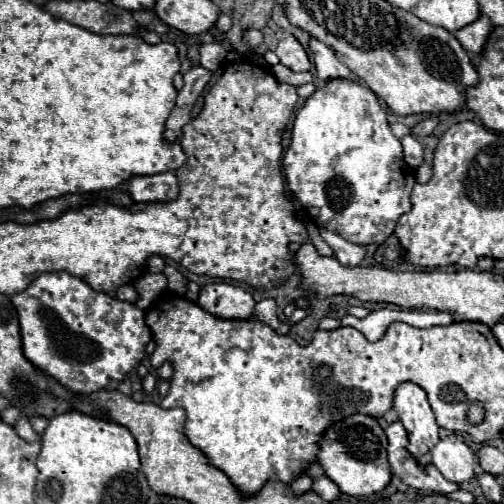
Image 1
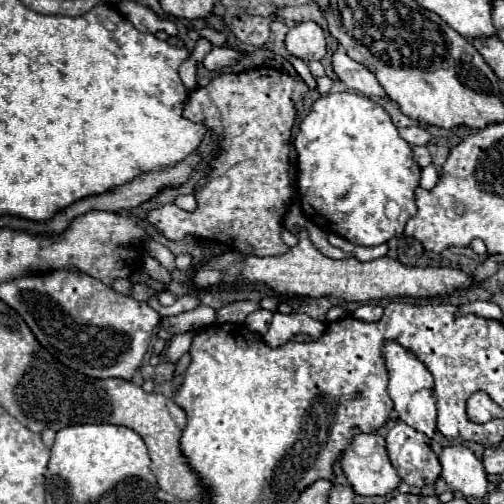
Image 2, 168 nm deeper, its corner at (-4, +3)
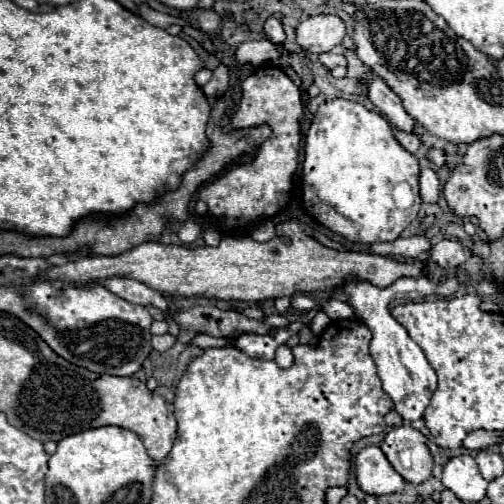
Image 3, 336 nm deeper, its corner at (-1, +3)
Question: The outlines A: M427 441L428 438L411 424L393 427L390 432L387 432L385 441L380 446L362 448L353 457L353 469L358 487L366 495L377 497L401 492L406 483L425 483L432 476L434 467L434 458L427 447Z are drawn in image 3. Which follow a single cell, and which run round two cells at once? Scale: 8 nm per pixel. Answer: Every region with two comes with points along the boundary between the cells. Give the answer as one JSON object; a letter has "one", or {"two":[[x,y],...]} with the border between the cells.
{"A":{"two":[[380,446],[380,450],[390,465],[406,482]]}}

